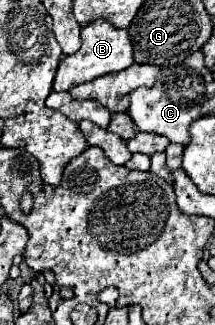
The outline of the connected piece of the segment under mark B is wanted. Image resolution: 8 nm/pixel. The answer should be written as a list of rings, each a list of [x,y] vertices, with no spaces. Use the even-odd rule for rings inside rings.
[[[94,20],[92,24],[82,28],[82,48],[74,54],[68,54],[60,60],[56,78],[54,78],[54,90],[70,90],[76,84],[88,82],[92,78],[120,72],[128,66],[132,66],[132,42],[128,38],[126,30],[120,30],[106,20]]]

